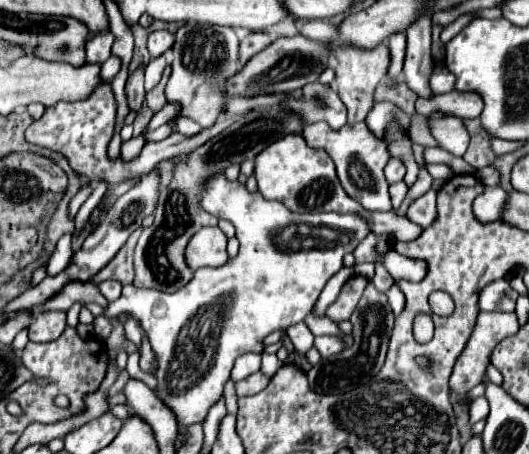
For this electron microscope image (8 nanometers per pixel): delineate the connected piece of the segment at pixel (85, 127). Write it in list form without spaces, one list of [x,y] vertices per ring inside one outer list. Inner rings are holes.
[[[100,84],[92,90],[92,94],[86,100],[56,102],[54,106],[48,106],[44,116],[40,120],[34,120],[28,126],[26,140],[30,144],[36,144],[36,146],[42,146],[42,148],[62,154],[68,160],[70,168],[80,176],[82,182],[86,182],[86,184],[106,182],[108,186],[116,186],[120,182],[148,174],[162,160],[170,160],[182,152],[190,152],[190,150],[202,146],[212,136],[220,134],[222,128],[230,126],[230,122],[232,122],[230,118],[226,118],[226,122],[218,122],[218,126],[212,126],[210,130],[204,130],[202,134],[198,134],[194,138],[186,138],[186,136],[174,132],[160,142],[146,142],[144,148],[140,150],[140,154],[126,162],[126,160],[122,160],[122,156],[118,156],[118,158],[108,156],[108,144],[114,134],[114,118],[116,118],[116,100],[114,100],[112,88],[110,88],[110,84]],[[104,114],[114,114],[114,116],[112,118],[108,116],[104,120]]]

